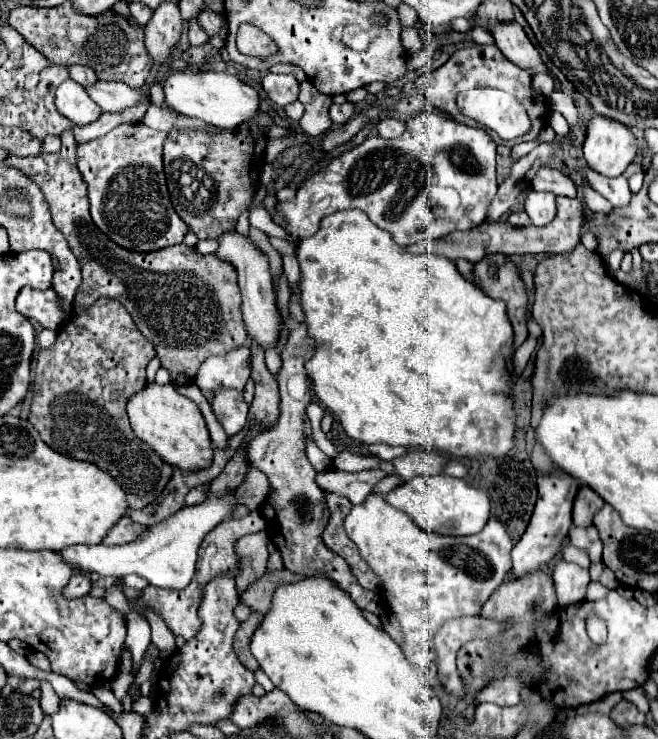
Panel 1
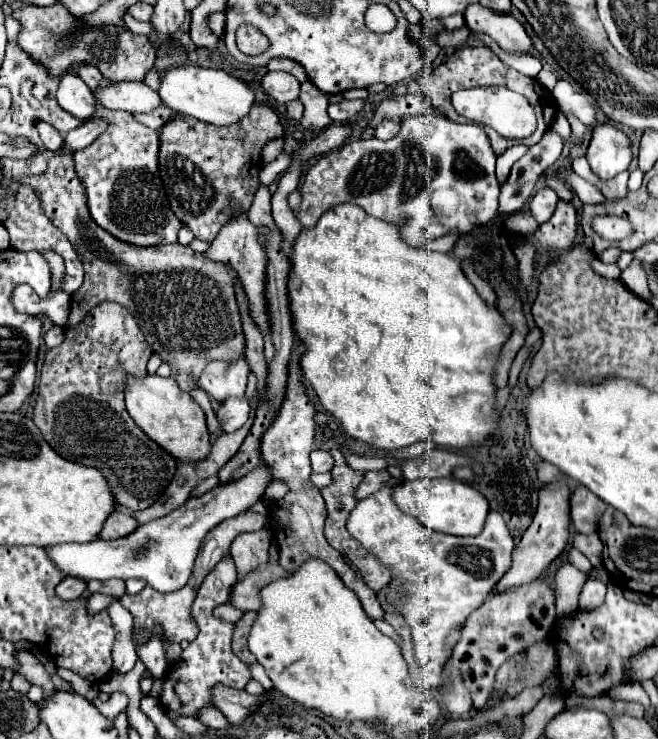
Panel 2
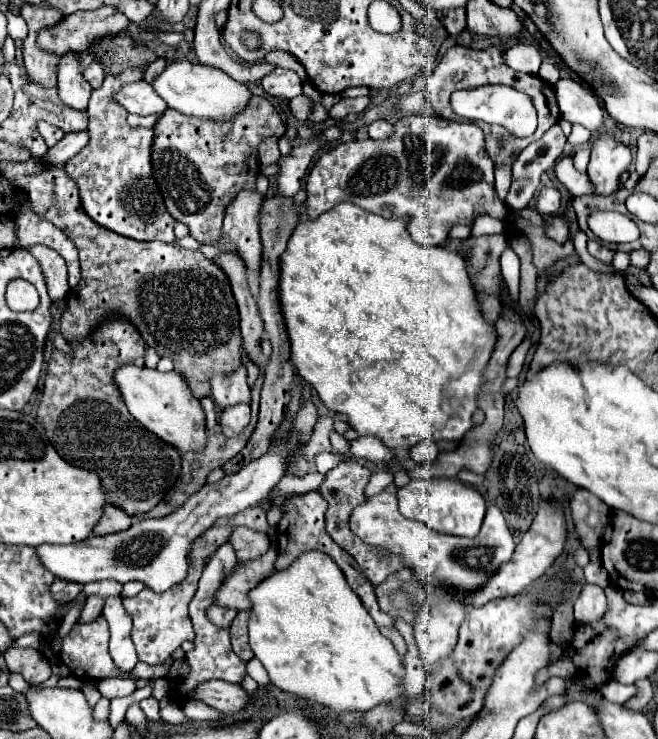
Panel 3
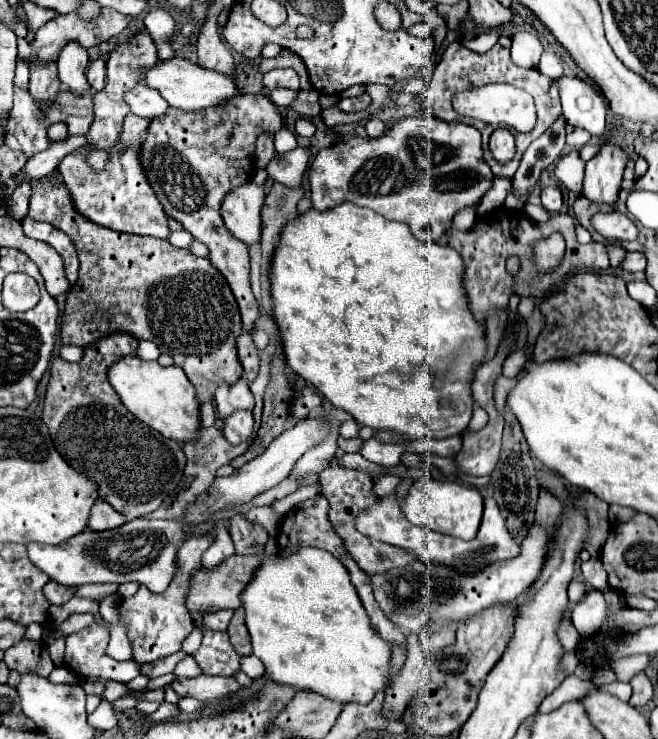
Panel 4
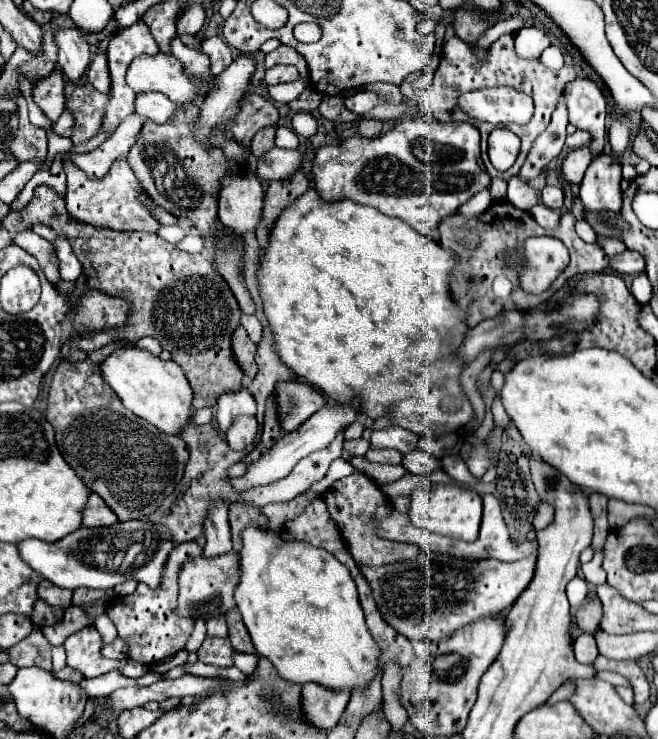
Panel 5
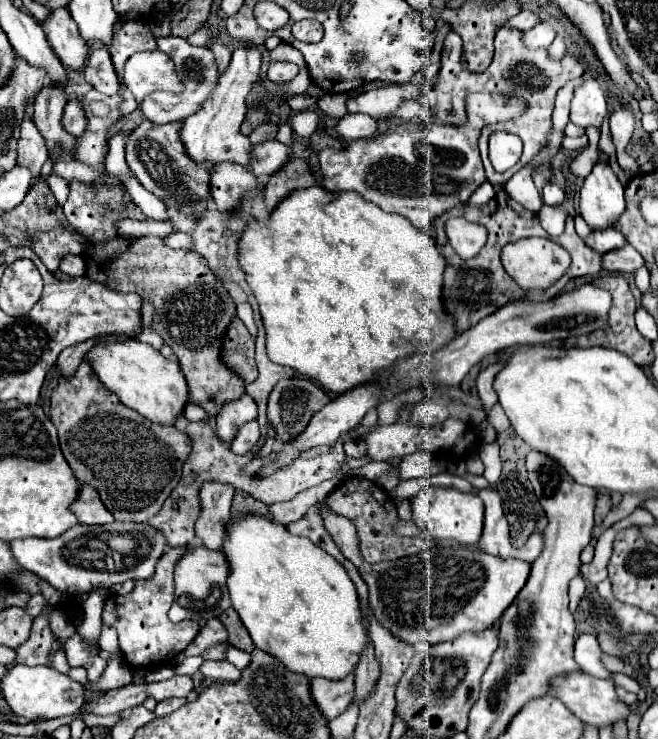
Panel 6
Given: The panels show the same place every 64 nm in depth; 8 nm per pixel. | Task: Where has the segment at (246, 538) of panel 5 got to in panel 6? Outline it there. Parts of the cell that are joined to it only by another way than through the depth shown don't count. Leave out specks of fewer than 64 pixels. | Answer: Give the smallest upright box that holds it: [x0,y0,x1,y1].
[224,516,368,680]

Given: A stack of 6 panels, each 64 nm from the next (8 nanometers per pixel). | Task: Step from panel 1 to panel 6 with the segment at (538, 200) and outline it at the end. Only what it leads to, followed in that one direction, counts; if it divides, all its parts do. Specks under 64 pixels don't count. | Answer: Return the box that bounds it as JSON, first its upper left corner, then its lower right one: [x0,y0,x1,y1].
[542,182,564,206]

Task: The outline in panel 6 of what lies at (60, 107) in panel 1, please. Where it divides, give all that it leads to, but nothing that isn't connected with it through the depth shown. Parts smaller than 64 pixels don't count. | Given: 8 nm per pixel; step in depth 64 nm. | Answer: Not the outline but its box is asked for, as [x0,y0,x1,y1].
[42,8,88,72]

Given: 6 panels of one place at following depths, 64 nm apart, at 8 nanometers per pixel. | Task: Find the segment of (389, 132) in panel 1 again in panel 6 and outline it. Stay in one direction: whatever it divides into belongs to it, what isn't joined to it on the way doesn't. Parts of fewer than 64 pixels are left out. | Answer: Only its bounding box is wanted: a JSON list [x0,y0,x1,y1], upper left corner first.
[336,114,378,140]

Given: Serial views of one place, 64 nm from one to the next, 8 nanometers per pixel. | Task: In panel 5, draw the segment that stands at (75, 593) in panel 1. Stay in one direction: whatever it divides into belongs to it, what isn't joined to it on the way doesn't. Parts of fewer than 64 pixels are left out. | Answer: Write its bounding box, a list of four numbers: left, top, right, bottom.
[38,580,72,606]

